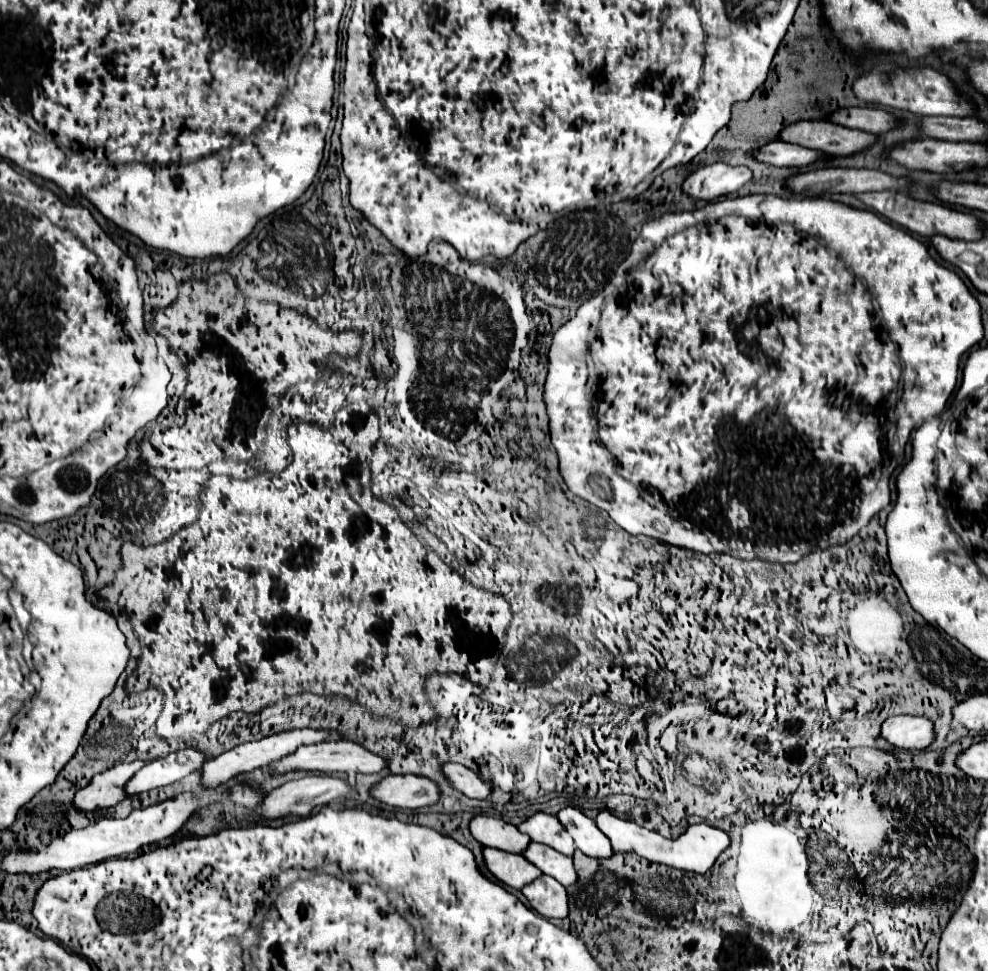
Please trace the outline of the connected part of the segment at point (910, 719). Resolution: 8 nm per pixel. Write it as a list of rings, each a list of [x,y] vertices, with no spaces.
[[[914,715],[888,717],[882,723],[880,735],[894,747],[908,751],[926,749],[934,741],[932,723],[926,717],[914,717]]]

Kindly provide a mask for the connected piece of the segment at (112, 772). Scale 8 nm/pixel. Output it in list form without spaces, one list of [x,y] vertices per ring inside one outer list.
[[[132,761],[132,763],[118,763],[112,769],[106,769],[92,777],[92,781],[78,789],[74,793],[74,809],[78,811],[98,811],[118,805],[126,799],[122,793],[122,785],[140,769],[140,765],[146,765],[144,761]]]

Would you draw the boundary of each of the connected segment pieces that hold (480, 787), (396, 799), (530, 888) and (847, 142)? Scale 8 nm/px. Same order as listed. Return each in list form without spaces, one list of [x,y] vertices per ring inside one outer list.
[[[444,763],[442,773],[444,773],[446,781],[466,797],[486,799],[492,793],[492,783],[486,783],[480,775],[472,773],[470,769],[466,769],[458,763]]]
[[[388,775],[372,787],[370,795],[380,803],[398,809],[434,805],[440,797],[438,787],[430,779],[418,775]]]
[[[540,875],[536,881],[524,885],[522,895],[528,899],[530,907],[546,919],[564,919],[568,915],[566,889],[552,877]]]
[[[796,121],[784,127],[778,133],[778,139],[828,155],[852,155],[870,147],[876,141],[876,135],[828,121]]]

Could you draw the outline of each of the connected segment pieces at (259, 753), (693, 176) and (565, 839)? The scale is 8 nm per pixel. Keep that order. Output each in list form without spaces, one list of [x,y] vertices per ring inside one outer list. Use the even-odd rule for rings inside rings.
[[[296,729],[296,731],[288,731],[288,733],[276,733],[276,735],[270,735],[270,737],[264,737],[260,741],[254,741],[254,743],[242,743],[242,745],[236,745],[234,749],[230,751],[224,751],[222,755],[206,761],[202,765],[202,787],[204,789],[214,789],[214,787],[220,787],[224,785],[228,779],[234,779],[242,773],[250,773],[258,767],[264,767],[268,765],[270,761],[278,759],[278,757],[284,757],[286,753],[292,753],[294,749],[298,749],[298,745],[308,745],[308,743],[318,743],[318,741],[338,741],[340,735],[338,733],[328,733],[328,731],[314,731],[314,729]]]
[[[724,163],[698,167],[682,181],[682,191],[692,199],[714,201],[728,193],[734,193],[742,185],[752,179],[750,169],[746,167],[730,167]]]
[[[536,813],[528,821],[518,825],[518,831],[526,833],[532,841],[552,847],[554,851],[572,857],[574,853],[574,841],[570,841],[570,835],[562,825],[558,825],[558,819],[548,813]]]

